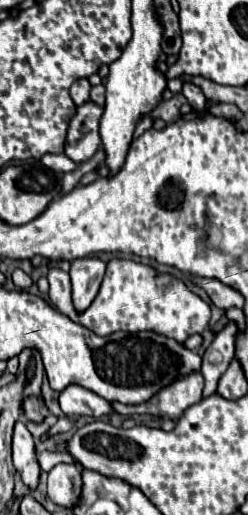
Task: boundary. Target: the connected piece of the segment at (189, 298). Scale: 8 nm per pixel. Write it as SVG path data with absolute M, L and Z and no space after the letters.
M123 258L109 260L101 286L103 298L95 298L91 306L81 314L75 312L73 308L69 274L59 268L51 268L47 280L49 280L49 298L55 304L55 308L61 314L69 316L73 322L83 324L85 328L97 332L99 336L107 336L117 330L125 330L125 332L153 330L153 332L161 332L163 336L175 338L177 342L185 342L191 334L201 334L211 318L209 304L201 300L195 292L191 292L185 286L185 282L181 282L173 274L163 274L149 264L141 264L133 260L123 260Z

